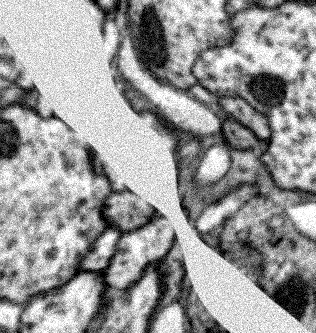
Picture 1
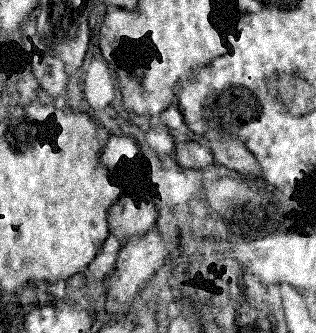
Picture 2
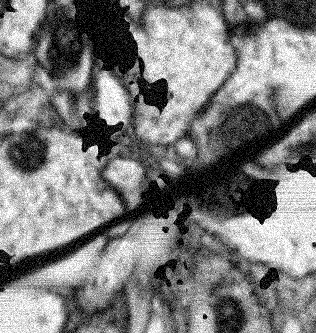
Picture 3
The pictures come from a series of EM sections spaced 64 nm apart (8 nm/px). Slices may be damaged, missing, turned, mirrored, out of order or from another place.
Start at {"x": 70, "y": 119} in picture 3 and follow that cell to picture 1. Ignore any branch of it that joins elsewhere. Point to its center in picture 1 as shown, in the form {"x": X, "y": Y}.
{"x": 11, "y": 63}

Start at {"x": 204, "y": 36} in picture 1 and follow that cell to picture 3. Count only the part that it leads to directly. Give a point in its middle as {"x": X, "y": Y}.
{"x": 172, "y": 70}

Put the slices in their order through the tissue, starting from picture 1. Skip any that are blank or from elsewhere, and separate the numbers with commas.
1, 2, 3

